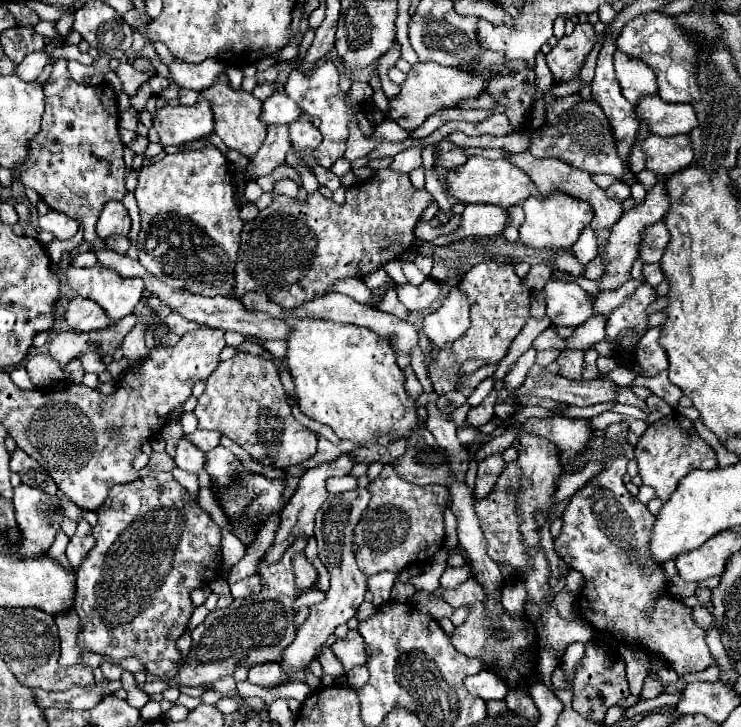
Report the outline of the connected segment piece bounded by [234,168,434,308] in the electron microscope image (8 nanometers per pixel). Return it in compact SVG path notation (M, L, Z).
M390 168L378 170L372 178L350 186L346 190L346 202L340 206L334 200L324 198L320 192L310 194L306 202L276 196L268 208L260 210L258 216L246 222L242 228L242 246L236 264L234 296L240 298L248 290L264 290L270 300L280 304L282 308L298 308L308 300L330 294L332 284L338 278L364 278L386 262L402 256L402 252L412 246L414 226L432 200L434 198L426 192L426 188L412 186L408 174Z

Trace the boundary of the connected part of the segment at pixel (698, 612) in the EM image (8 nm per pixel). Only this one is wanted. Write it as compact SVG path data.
M694 608L694 612L692 612L692 616L694 616L694 620L698 622L698 626L706 632L708 628L710 628L710 624L712 624L712 614L710 614L710 610L708 608Z

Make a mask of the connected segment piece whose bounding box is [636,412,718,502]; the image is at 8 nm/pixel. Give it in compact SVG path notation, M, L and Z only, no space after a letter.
M674 412L654 424L648 426L648 430L638 438L636 444L636 462L638 462L638 474L646 486L652 486L656 490L656 496L666 502L670 494L676 490L678 482L696 468L712 470L718 466L714 450L698 436L694 424Z

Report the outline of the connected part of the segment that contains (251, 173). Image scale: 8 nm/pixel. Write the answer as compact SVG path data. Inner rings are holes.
M268 126L268 136L256 156L250 160L246 168L246 180L256 180L260 176L270 174L284 162L286 152L292 148L288 126Z

